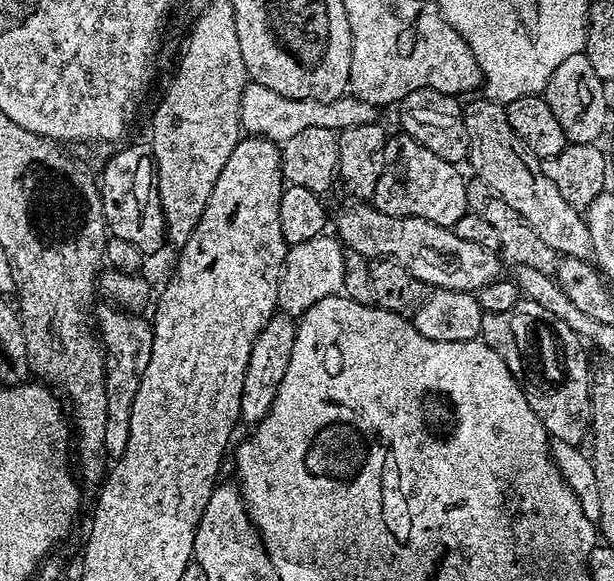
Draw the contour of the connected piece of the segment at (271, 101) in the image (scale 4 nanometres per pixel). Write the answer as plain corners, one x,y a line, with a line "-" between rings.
253,81
247,82
239,95
237,122
247,136
259,139
271,139
272,142
281,145
293,137
295,133
301,133
304,129
328,129
332,132
340,132
348,127
364,125
375,122
376,109
370,103
365,103
353,97
343,97
336,101
320,103
311,99
289,99
264,85

